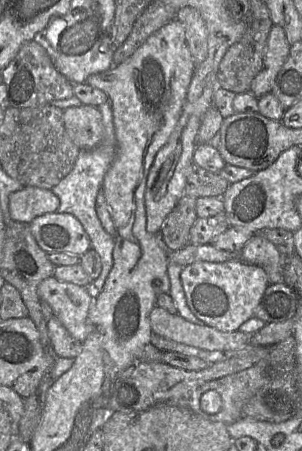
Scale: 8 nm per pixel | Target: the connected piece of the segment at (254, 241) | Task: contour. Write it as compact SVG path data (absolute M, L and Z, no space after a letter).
M255 233L241 249L239 257L246 263L260 266L267 274L270 284L283 283L283 255L261 233Z

